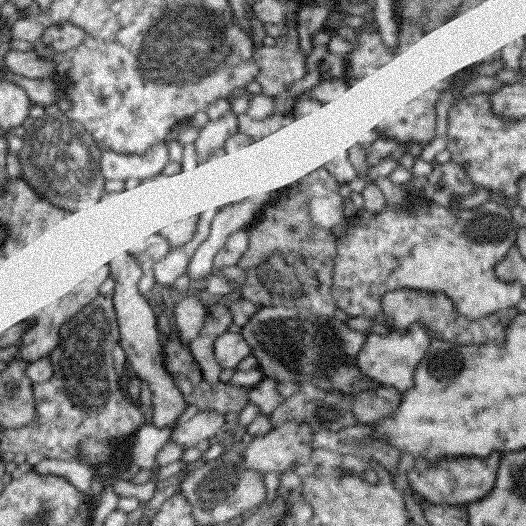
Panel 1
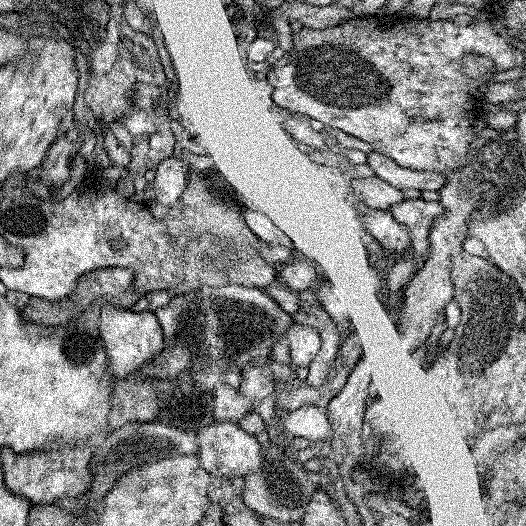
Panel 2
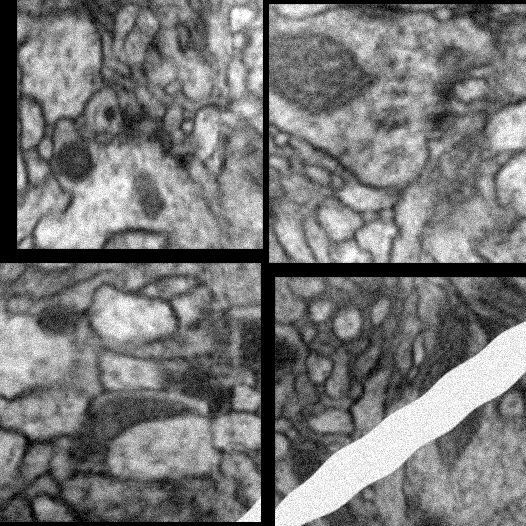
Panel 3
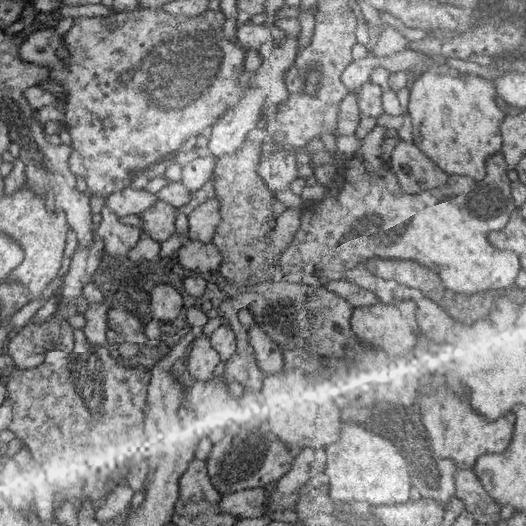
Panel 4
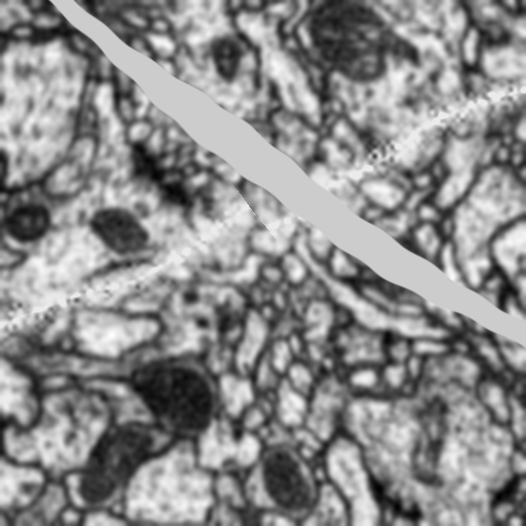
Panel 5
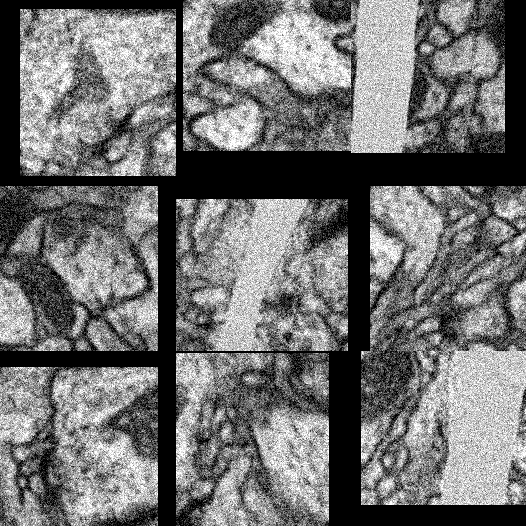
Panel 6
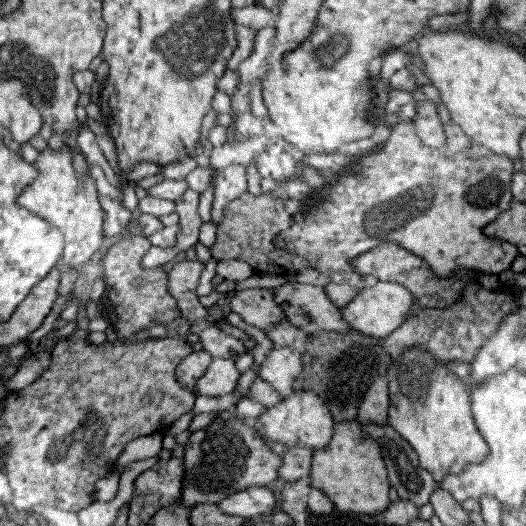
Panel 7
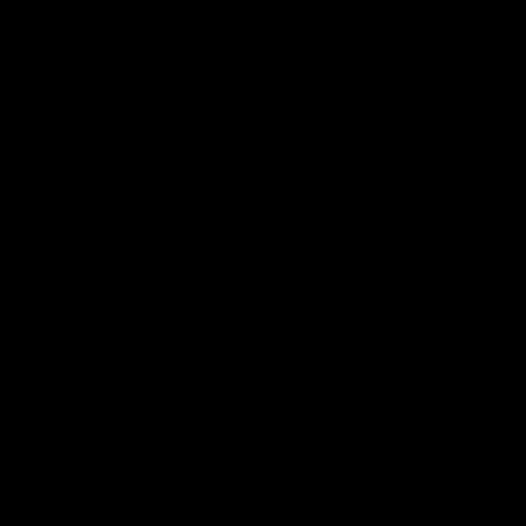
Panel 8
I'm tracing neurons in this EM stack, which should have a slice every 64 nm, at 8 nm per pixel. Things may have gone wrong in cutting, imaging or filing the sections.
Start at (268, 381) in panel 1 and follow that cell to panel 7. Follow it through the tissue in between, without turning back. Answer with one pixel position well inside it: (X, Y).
(257, 306)

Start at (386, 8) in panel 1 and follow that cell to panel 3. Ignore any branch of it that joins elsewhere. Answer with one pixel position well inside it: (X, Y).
(124, 20)

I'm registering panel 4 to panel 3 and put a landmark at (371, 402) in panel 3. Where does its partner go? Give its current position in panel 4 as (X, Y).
(161, 382)

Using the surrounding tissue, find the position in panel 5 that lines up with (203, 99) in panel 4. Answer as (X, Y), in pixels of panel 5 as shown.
(331, 71)

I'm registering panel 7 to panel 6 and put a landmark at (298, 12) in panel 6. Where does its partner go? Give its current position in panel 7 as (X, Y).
(449, 204)

